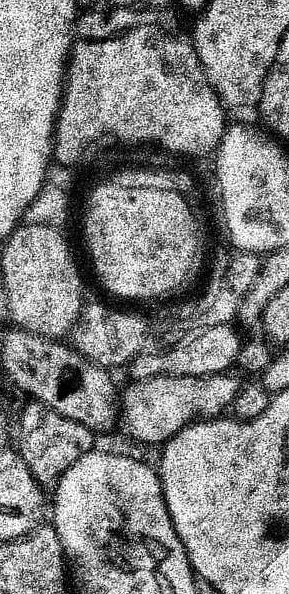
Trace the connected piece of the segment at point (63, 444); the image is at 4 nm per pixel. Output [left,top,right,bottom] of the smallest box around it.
[19,402,95,486]

